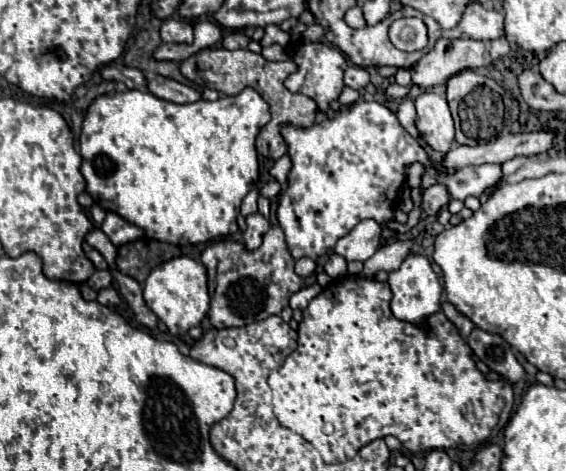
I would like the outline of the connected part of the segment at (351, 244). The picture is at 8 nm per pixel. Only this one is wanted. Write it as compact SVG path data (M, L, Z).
M372 219L360 221L352 229L352 233L342 237L334 245L334 253L344 257L346 261L366 261L376 253L376 249L382 243L380 231L382 229L380 229L380 225L376 221L372 221Z

